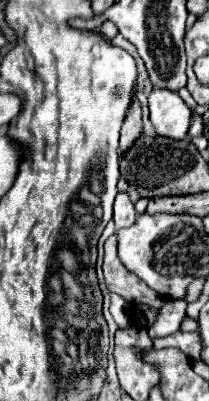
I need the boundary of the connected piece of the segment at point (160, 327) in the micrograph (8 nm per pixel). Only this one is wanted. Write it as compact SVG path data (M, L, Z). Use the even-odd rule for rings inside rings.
M167 300L159 310L155 324L149 328L149 336L159 338L175 334L181 326L181 320L185 318L185 306L187 306L185 300Z

